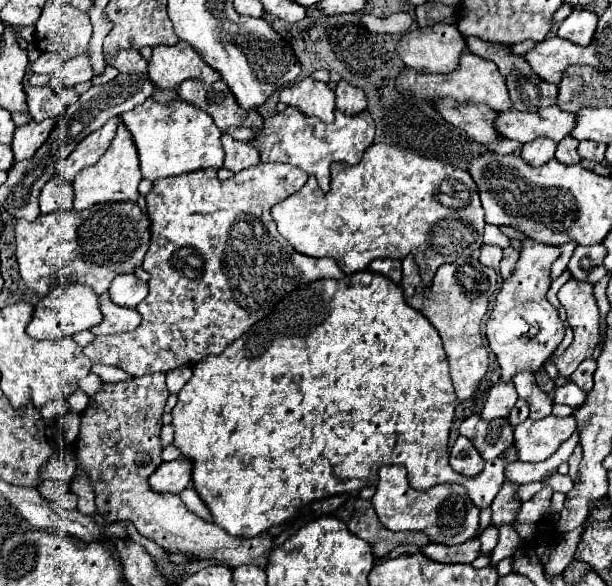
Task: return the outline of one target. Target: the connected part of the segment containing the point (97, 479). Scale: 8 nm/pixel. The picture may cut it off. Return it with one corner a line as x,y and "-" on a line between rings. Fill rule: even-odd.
163,373
133,377
119,383
103,383
101,389
89,397
89,403
81,413
77,455
79,467
87,471
93,483
97,513
101,513
107,523
131,521
143,537
149,537
163,549
183,551
197,561
219,561
229,567
257,563
259,567
265,567
273,549
271,537
265,537
265,533
253,539
233,537
221,527
191,513
179,495
155,493
149,487
151,473
163,463
161,415
167,397
169,391

